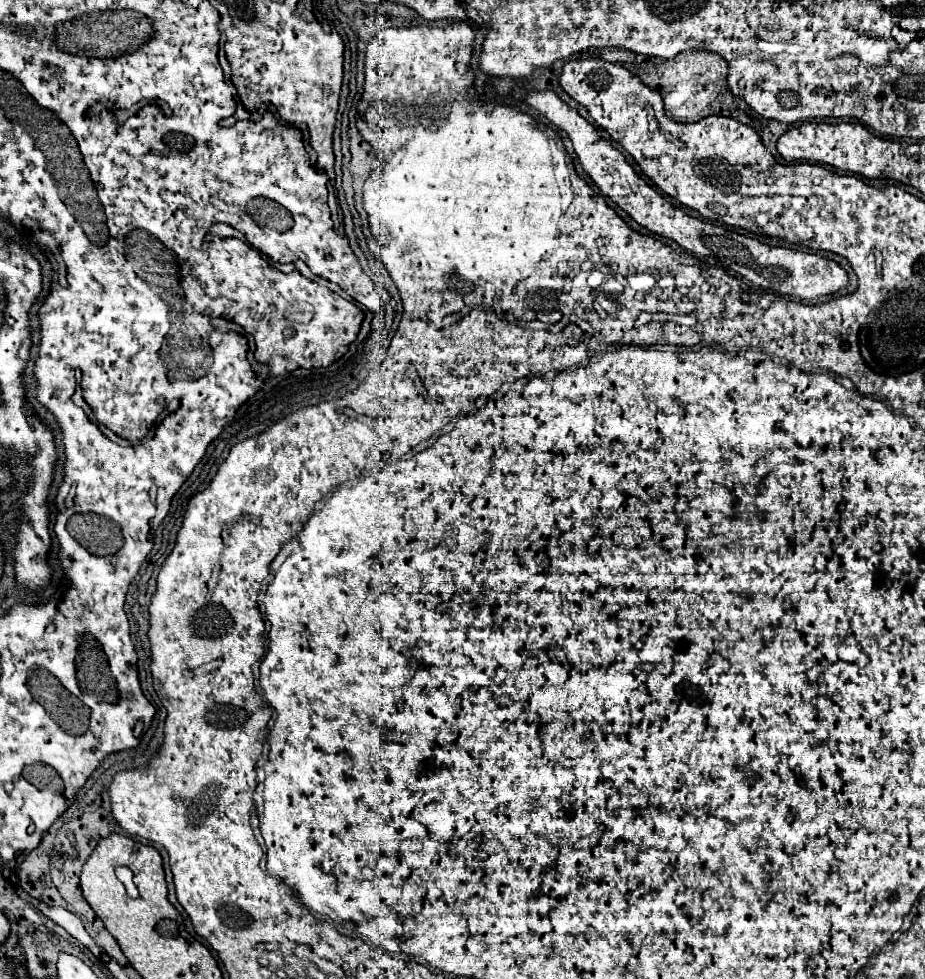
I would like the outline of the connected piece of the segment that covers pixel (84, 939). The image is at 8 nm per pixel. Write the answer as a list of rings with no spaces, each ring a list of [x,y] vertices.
[[[36,903],[36,907],[38,907],[48,919],[52,919],[56,925],[60,925],[62,929],[66,929],[76,941],[80,941],[84,947],[88,947],[88,949],[92,951],[92,955],[96,955],[98,959],[104,955],[104,951],[102,951],[102,949],[94,943],[94,939],[86,933],[82,921],[80,921],[74,913],[66,911],[64,907],[48,907],[46,903]]]

